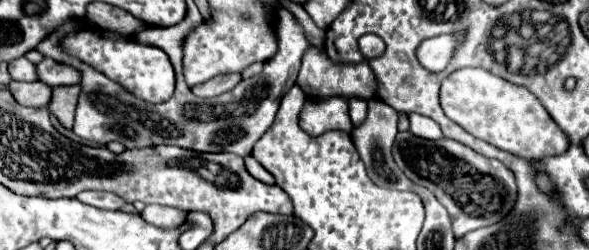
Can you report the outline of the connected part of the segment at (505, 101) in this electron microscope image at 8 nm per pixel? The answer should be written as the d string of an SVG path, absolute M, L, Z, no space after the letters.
M459 69L451 73L441 85L441 107L445 115L467 133L527 161L561 155L571 143L545 107L533 99L529 89L489 75L489 71L483 69Z

